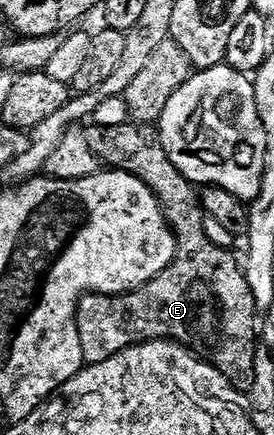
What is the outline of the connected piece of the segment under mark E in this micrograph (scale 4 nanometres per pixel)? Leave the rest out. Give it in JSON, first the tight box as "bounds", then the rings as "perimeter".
{"bounds":[76,122,258,393],"perimeter":[[[131,122],[120,126],[92,124],[86,131],[86,142],[90,142],[90,150],[94,150],[101,165],[118,172],[134,174],[139,180],[146,182],[146,186],[150,186],[150,190],[158,198],[168,225],[176,235],[176,256],[170,266],[162,270],[162,274],[158,274],[158,278],[133,287],[131,292],[126,292],[123,296],[100,296],[96,292],[89,292],[81,298],[80,305],[76,308],[76,325],[85,365],[106,362],[114,354],[134,348],[137,344],[145,344],[147,340],[174,340],[200,359],[213,364],[239,392],[248,393],[254,386],[258,309],[238,256],[236,260],[235,251],[214,246],[214,242],[206,238],[205,214],[200,207],[197,185],[187,180],[178,166],[170,162],[170,154],[166,154],[166,146],[155,127]]]}

